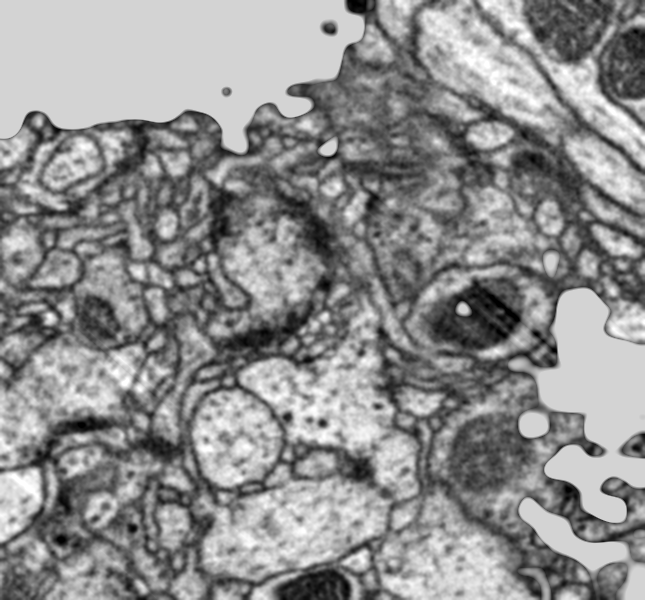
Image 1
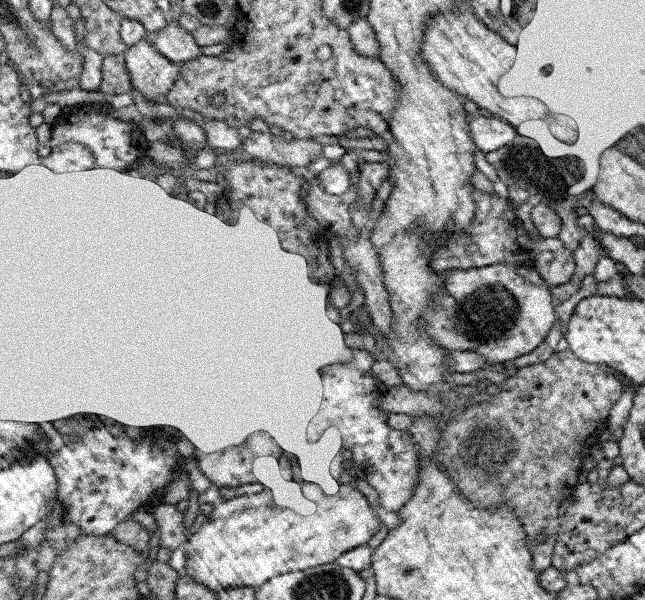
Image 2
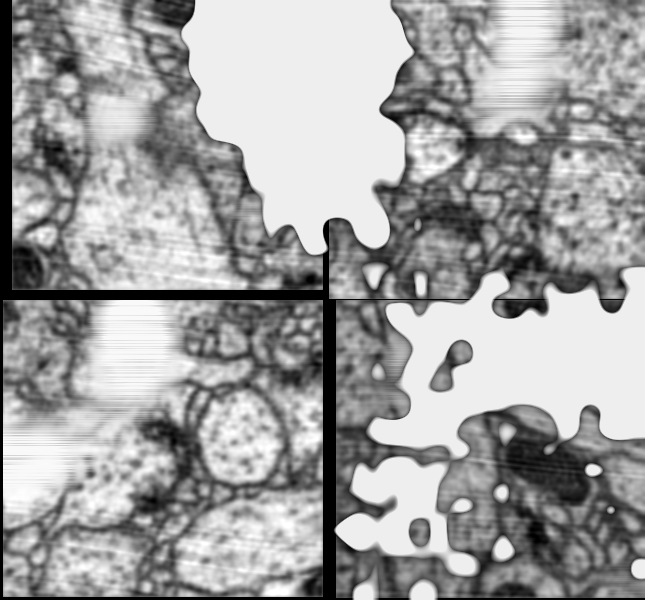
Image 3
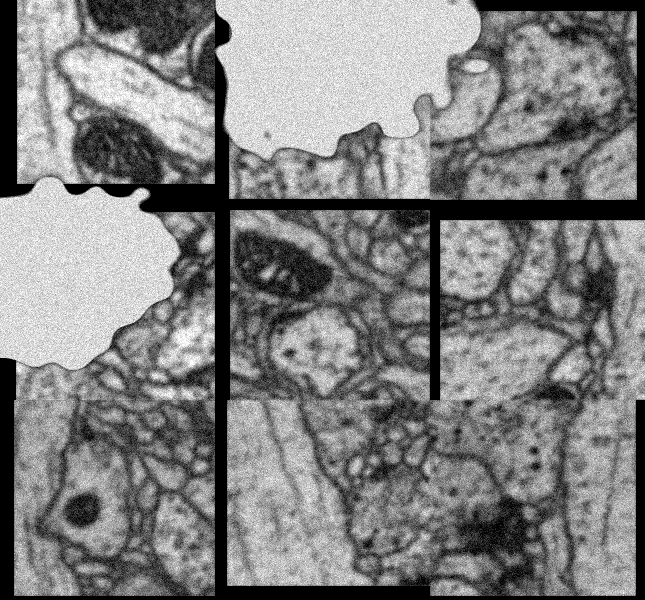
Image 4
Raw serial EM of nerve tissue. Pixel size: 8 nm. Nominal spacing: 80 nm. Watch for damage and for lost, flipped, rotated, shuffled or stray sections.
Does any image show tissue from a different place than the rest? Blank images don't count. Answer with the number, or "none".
none

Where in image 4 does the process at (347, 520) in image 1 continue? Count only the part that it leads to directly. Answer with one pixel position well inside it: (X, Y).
(478, 367)

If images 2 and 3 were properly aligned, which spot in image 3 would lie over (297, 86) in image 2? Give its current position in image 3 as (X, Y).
(625, 80)

